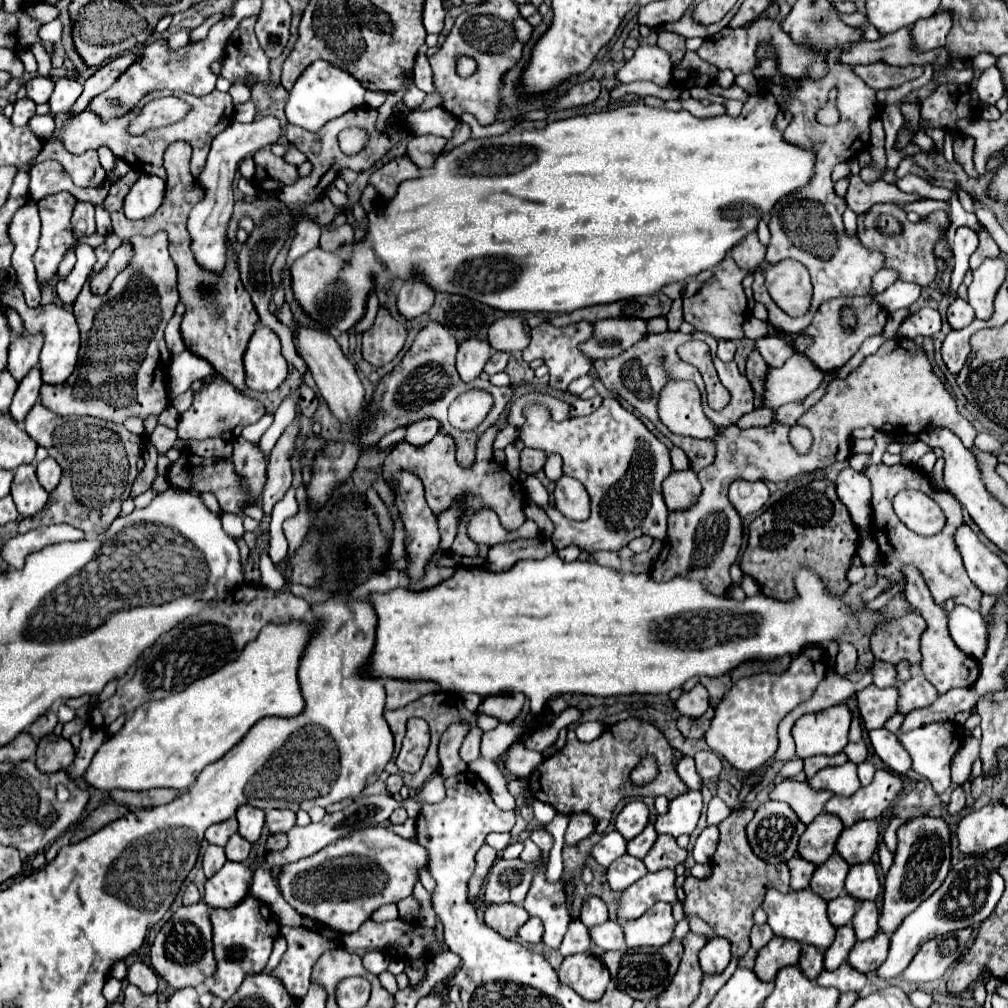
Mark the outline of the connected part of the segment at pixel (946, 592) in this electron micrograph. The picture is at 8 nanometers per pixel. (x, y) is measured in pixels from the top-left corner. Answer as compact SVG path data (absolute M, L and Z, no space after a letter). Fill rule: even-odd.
M903 464L869 466L865 470L865 476L871 480L871 490L873 490L873 496L871 496L871 508L873 508L873 524L871 526L873 528L871 528L871 534L877 540L879 554L883 558L881 566L877 566L877 578L887 578L889 588L893 588L895 584L905 580L903 568L915 566L921 572L921 576L923 576L923 580L925 580L929 592L937 604L945 604L949 598L953 598L955 604L959 604L959 606L979 610L981 592L977 592L977 588L973 588L973 582L969 580L969 576L965 572L959 548L955 546L955 532L963 524L963 516L961 516L961 506L957 506L953 496L947 492L937 492L925 472L919 472L915 468L907 468ZM905 488L915 488L915 490L925 492L943 508L943 512L947 516L947 524L945 524L941 534L935 534L931 538L919 536L919 534L911 532L897 518L897 514L893 512L893 498L897 496L897 492L901 492Z

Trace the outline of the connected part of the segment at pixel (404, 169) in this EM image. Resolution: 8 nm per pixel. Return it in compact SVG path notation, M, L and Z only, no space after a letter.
M395 158L369 176L369 186L377 190L377 196L395 196L397 188L405 180L421 178L421 170L407 158Z

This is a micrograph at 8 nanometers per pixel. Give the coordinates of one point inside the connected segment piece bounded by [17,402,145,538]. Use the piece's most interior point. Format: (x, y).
(99, 459)

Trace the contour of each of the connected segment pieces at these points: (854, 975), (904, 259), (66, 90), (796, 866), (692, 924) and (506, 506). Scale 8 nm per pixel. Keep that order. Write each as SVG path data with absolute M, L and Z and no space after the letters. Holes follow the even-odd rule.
M847 962L841 964L837 970L823 970L821 976L817 978L819 986L833 986L839 992L849 992L855 990L859 992L867 982L867 976L855 968L851 968Z
M875 204L865 214L859 214L859 218L857 218L857 236L859 236L859 240L861 240L861 244L865 248L879 250L885 256L883 268L897 270L899 272L899 280L915 282L919 286L927 286L927 284L933 282L933 278L937 274L937 256L935 256L933 248L943 238L947 226L949 226L949 214L941 212L941 210L929 214L927 218L919 220L917 224L913 224L913 222L907 220L907 212L901 206L895 206L895 204ZM879 210L889 210L897 220L903 222L901 236L893 236L893 238L879 236L877 228L875 228L875 220L879 216Z
M61 78L55 82L55 90L49 98L49 106L51 106L51 112L53 114L61 114L61 112L67 112L73 102L79 98L83 86L71 78Z
M799 856L791 858L787 862L787 866L789 866L789 872L791 872L791 888L793 890L807 888L809 886L809 880L811 880L815 868L817 868L815 864L811 864L811 862L807 862L807 860L799 858Z
M687 916L687 920L689 920L689 928L691 928L693 932L703 934L703 936L707 936L707 938L713 938L713 936L715 936L715 932L713 932L711 928L707 928L707 924L705 924L701 918L697 918L697 916Z
M491 426L481 434L483 452L477 452L477 460L475 460L473 468L461 468L455 462L455 444L449 434L437 434L425 446L411 446L403 440L397 444L395 450L391 450L391 454L387 454L387 458L383 462L383 478L387 484L391 484L393 476L399 470L411 470L421 478L421 482L425 486L425 500L435 514L445 510L447 504L453 502L457 498L457 494L462 493L465 494L465 503L468 505L468 518L479 508L489 508L489 510L497 512L505 530L517 530L527 520L527 516L523 512L525 492L523 492L523 484L517 482L503 466L499 466L493 460L493 442L495 442L497 434L499 434L497 426Z

